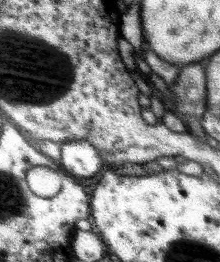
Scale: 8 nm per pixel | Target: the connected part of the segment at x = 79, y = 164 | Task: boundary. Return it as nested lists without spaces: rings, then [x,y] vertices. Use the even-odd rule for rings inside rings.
[[[87,138],[61,143],[59,162],[65,171],[79,179],[93,178],[104,165],[97,148]]]

